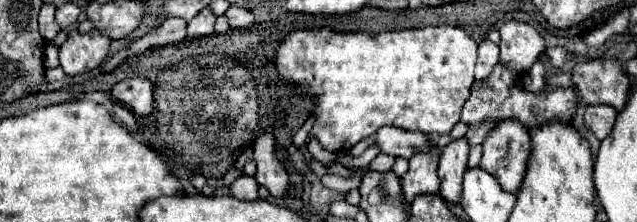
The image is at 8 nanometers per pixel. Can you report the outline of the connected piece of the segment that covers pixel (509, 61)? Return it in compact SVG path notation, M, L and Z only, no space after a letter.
M511 20L501 26L501 62L517 72L527 72L537 56L545 52L543 36L527 22Z

